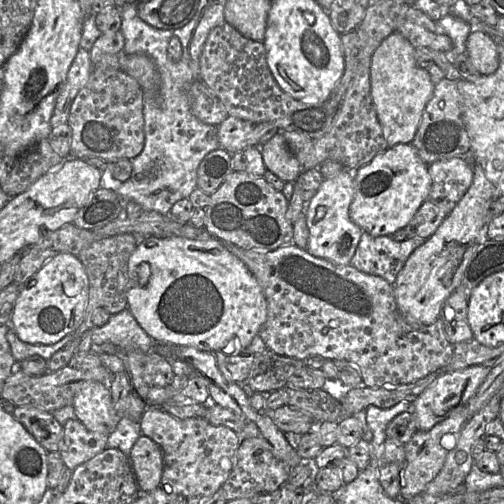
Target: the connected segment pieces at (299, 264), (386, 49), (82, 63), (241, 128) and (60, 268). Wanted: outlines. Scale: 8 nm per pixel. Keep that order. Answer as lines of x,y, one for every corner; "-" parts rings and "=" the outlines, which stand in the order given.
224,243
224,246
237,256
260,284
264,296
267,301
267,318
259,330
259,335
268,350
282,356
305,360
311,355
320,355
325,359
336,360
343,359
351,362
356,366
361,375
362,383
369,388
382,387
382,386
398,386
402,384
412,383
426,375
444,370
450,361
453,353
453,344
448,340
444,331
444,323
441,318
438,318
430,325
412,324
407,322
401,315
394,295
394,286
389,284
385,279
366,274
359,271
355,267
349,265
337,265
328,260
314,257
306,249
299,248
298,246
283,245
272,251
260,251
257,249
243,249
232,243
=
401,34
386,37
371,59
371,97
388,148
410,144
416,134
422,113
432,97
434,84
427,69
419,68
414,57
415,48
=
80,48
56,99
50,119
52,127
67,123
71,105
78,92
86,85
92,70
93,63
90,58
90,52
84,48
=
228,116
218,126
218,140
221,148
230,154
259,146
255,139
255,124
235,116
=
59,253
21,285
10,326
23,342
54,344
79,326
88,295
89,279
82,262
70,253

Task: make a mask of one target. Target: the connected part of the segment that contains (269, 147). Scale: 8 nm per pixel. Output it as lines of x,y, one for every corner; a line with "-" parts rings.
281,131
260,147
266,169
284,182
295,182
301,173
301,165

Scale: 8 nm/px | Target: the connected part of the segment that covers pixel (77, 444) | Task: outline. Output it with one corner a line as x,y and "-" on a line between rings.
77,419
68,420
62,427
59,452
64,466
72,471
107,448
108,434
90,431

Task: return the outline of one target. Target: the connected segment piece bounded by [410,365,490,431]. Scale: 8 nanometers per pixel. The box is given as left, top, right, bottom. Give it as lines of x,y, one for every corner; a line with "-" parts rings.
475,365
456,371
445,371
437,377
411,404
417,431
428,431
452,413
466,406
487,377
490,368

